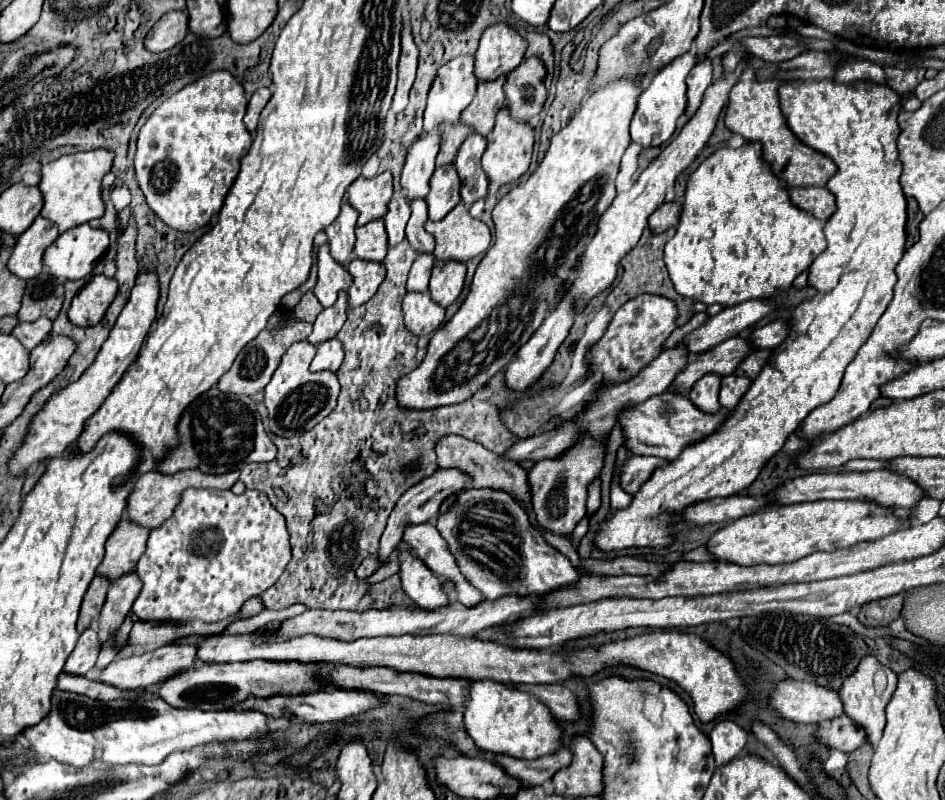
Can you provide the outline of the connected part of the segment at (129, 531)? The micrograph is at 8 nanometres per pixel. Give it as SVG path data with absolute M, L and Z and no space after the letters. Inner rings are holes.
M122 519L106 541L106 557L96 573L100 577L106 577L108 581L116 581L122 575L132 573L144 553L148 533L148 529L142 529L128 519Z

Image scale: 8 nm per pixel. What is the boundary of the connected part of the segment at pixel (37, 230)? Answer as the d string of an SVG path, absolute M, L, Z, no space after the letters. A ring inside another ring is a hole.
M44 217L36 221L18 237L8 259L8 269L20 279L34 279L42 271L42 253L58 237L58 229Z

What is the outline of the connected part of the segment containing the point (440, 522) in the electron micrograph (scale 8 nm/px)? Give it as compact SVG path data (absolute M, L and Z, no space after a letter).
M490 487L464 489L456 495L448 511L438 515L436 529L446 539L464 577L486 599L528 593L544 595L580 579L580 573L572 567L568 557L546 543L516 499L504 491Z

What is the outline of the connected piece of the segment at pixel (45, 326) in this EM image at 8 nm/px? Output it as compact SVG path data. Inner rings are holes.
M42 317L42 319L38 319L38 321L34 321L34 323L18 323L18 325L14 327L12 335L14 335L28 351L32 351L38 343L42 343L42 341L48 337L50 329L52 329L52 321L46 319L46 317Z

